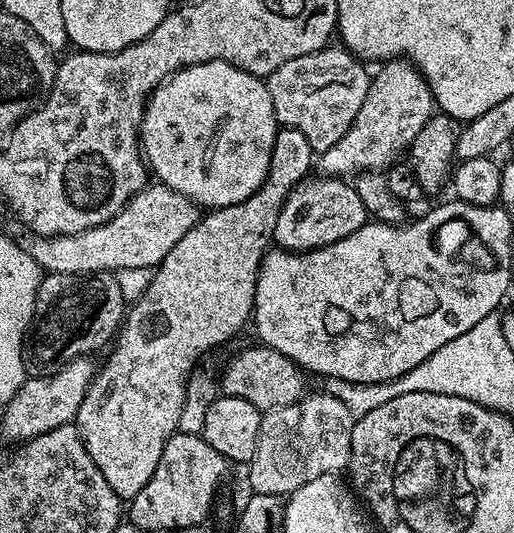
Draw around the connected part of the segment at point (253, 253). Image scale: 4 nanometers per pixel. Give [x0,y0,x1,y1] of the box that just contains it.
[73,127,313,502]

